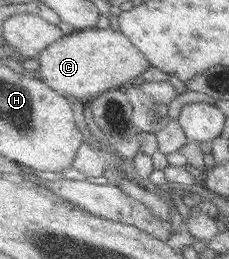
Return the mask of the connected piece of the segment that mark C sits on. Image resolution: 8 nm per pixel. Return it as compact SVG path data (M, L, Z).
M95 27L74 30L63 40L52 44L38 57L40 80L56 92L89 104L104 92L125 89L150 69L148 58L119 29Z

